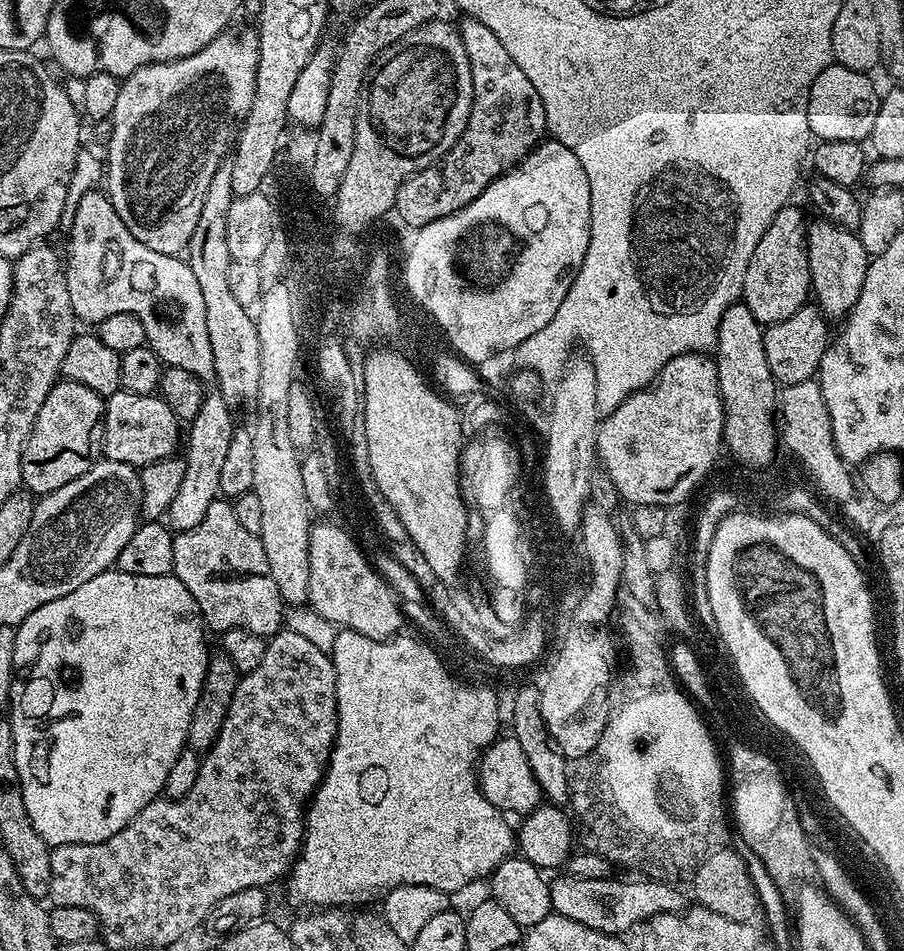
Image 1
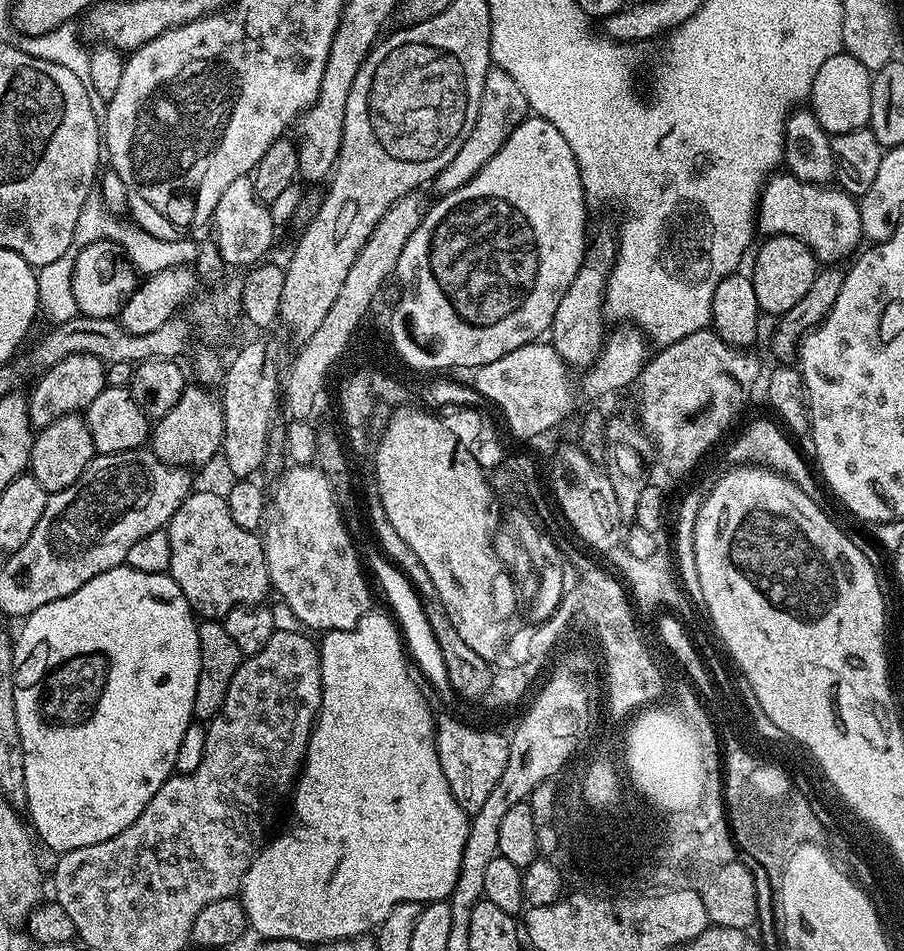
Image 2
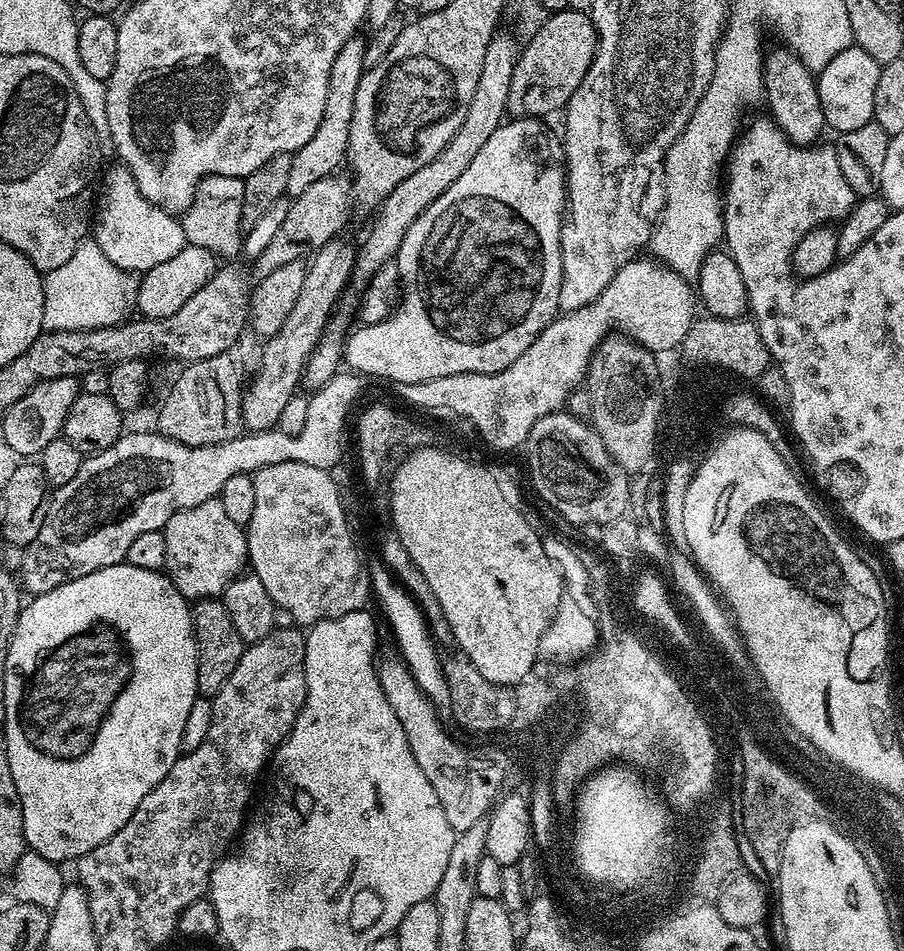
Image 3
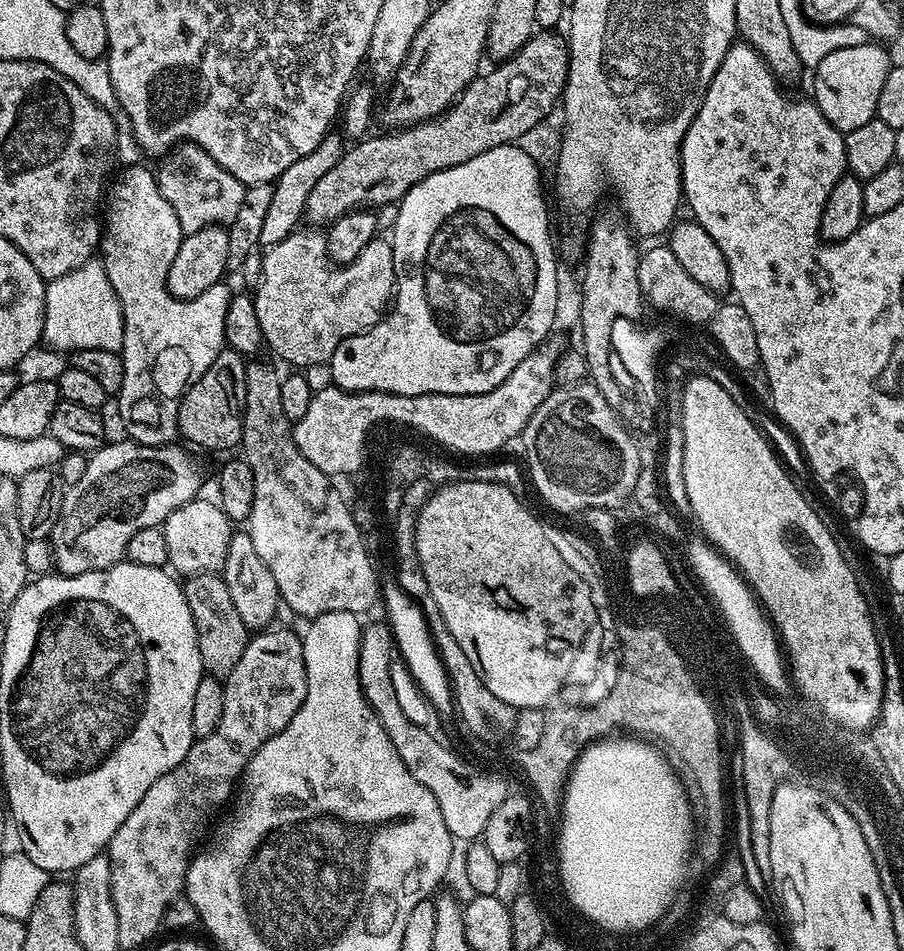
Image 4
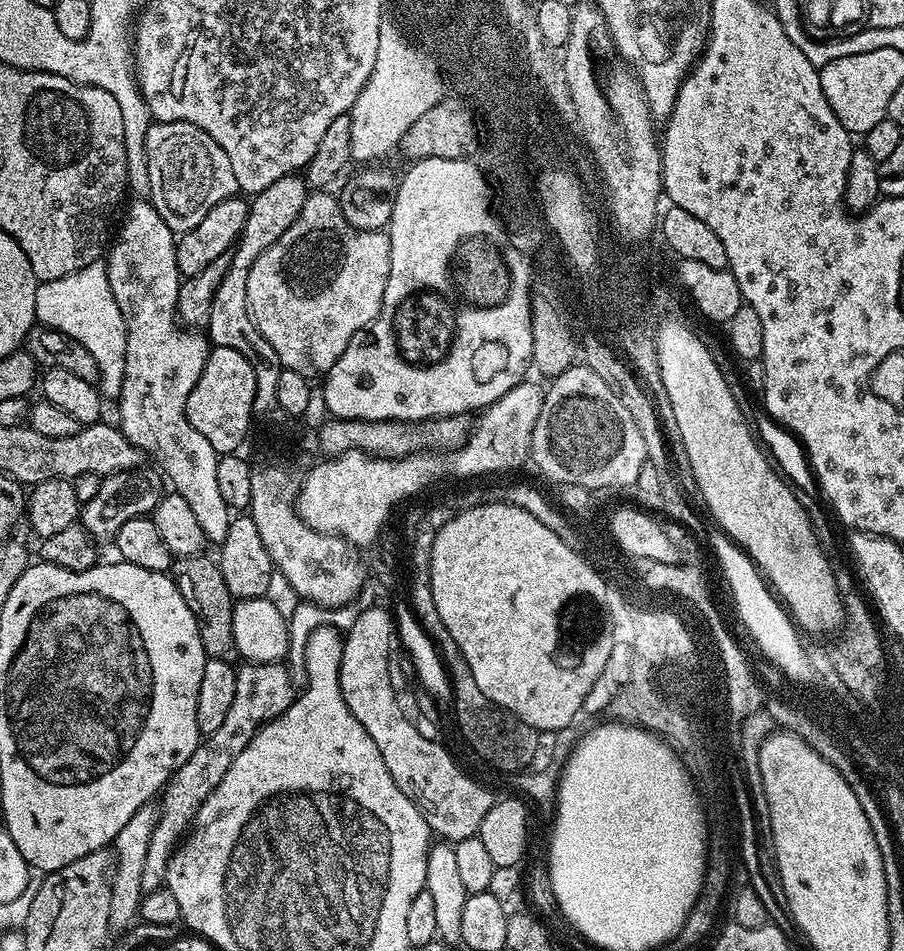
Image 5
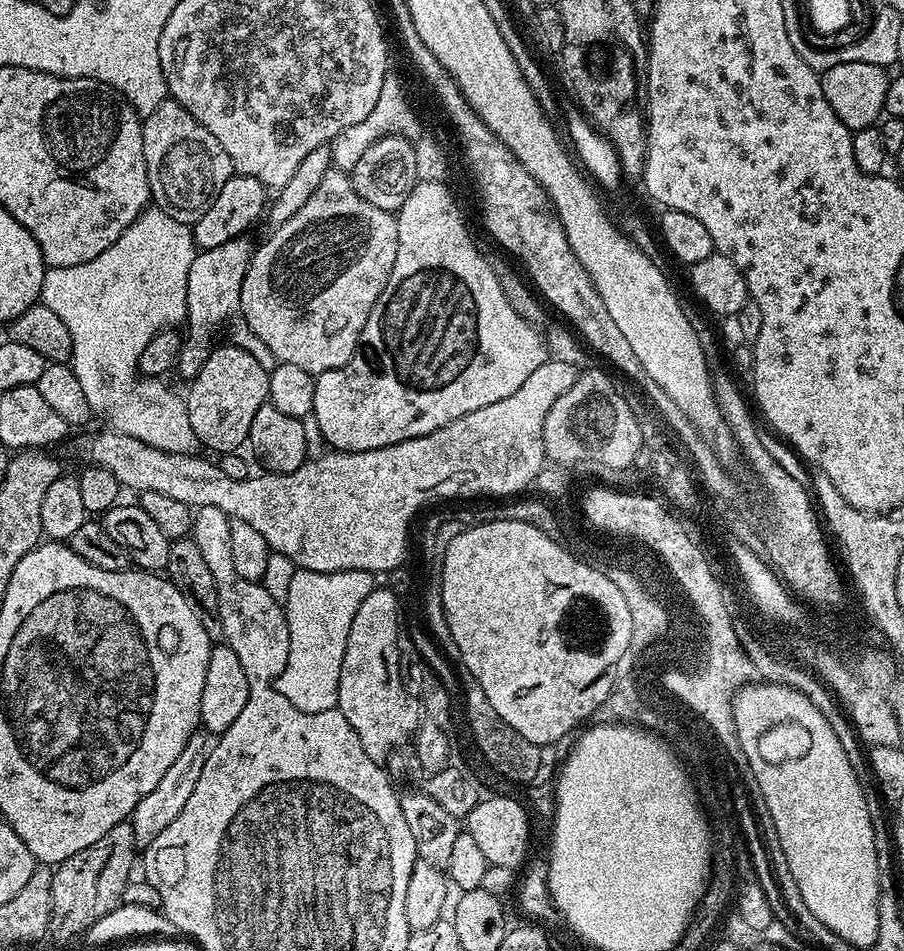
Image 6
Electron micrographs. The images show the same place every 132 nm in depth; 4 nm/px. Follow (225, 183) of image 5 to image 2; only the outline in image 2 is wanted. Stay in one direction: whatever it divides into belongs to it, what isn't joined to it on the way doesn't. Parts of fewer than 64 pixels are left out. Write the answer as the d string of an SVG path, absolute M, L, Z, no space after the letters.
M251 175L234 178L234 182L226 186L222 198L218 198L218 206L211 219L211 223L216 224L214 242L222 254L225 265L256 266L267 257L264 255L272 244L272 216L268 212L271 212L269 205L263 204L256 197Z

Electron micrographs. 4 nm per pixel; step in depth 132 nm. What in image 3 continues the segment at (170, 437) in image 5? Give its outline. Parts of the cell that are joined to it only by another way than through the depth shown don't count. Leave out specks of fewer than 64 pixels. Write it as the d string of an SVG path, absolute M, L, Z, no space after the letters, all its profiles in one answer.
M113 164L113 168L103 169L90 232L102 254L106 254L114 266L133 274L143 274L174 258L174 254L184 248L184 225L173 213L154 206L154 202L142 194L138 182L134 182L134 174L130 174L125 164Z

